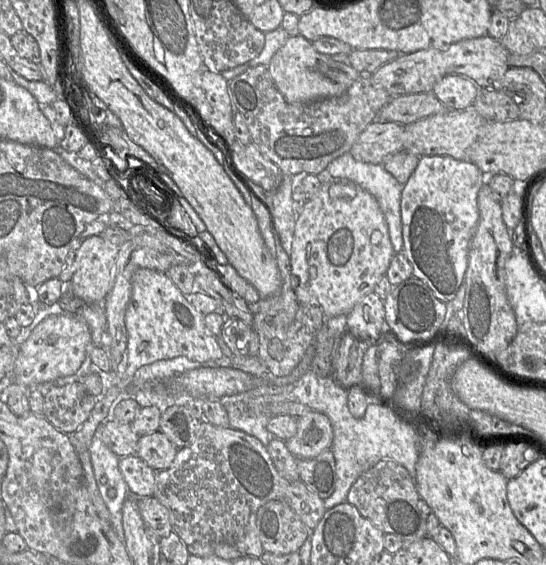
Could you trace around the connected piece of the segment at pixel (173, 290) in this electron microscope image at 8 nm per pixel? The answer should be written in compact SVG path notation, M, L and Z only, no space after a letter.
M139 268L132 275L131 287L131 298L125 313L127 349L114 371L119 381L96 396L95 406L87 420L69 436L72 445L78 442L89 448L98 426L108 418L112 403L122 390L131 386L133 375L138 368L159 360L183 356L197 362L224 357L216 337L205 327L204 315L188 301L187 296L181 293L166 273Z

